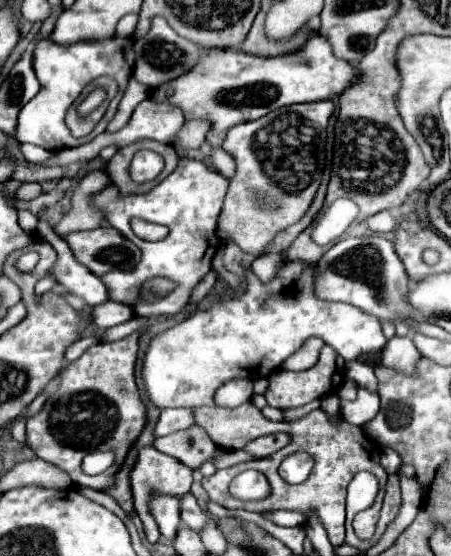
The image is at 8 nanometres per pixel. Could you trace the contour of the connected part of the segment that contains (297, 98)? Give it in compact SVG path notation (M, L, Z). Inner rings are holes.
M312 34L300 52L278 58L256 58L240 50L204 50L202 64L198 68L192 68L186 76L180 76L172 84L156 90L152 98L170 100L172 104L184 108L186 120L206 118L212 122L214 130L220 132L236 124L262 118L282 106L330 100L350 86L354 76L354 66L332 56L330 44L326 44L322 36ZM166 88L172 90L172 96L164 94Z

